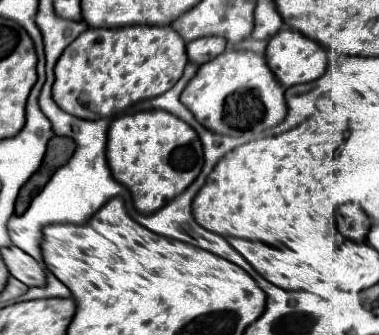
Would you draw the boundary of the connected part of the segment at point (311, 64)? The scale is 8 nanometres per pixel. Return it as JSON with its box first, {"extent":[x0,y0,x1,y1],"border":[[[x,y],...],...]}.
{"extent":[265,28,327,88],"border":[[[293,28],[279,30],[269,40],[265,50],[267,64],[269,56],[271,70],[285,88],[317,80],[327,68],[327,50]]]}

